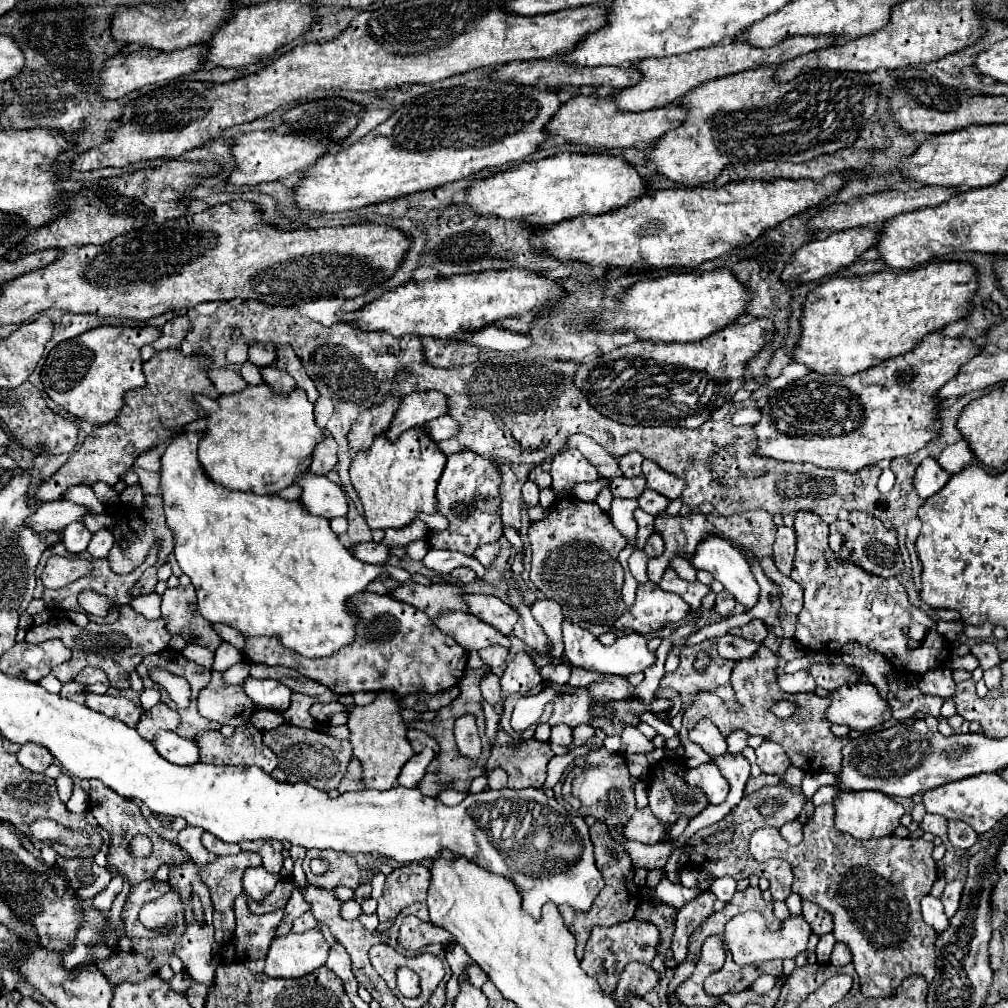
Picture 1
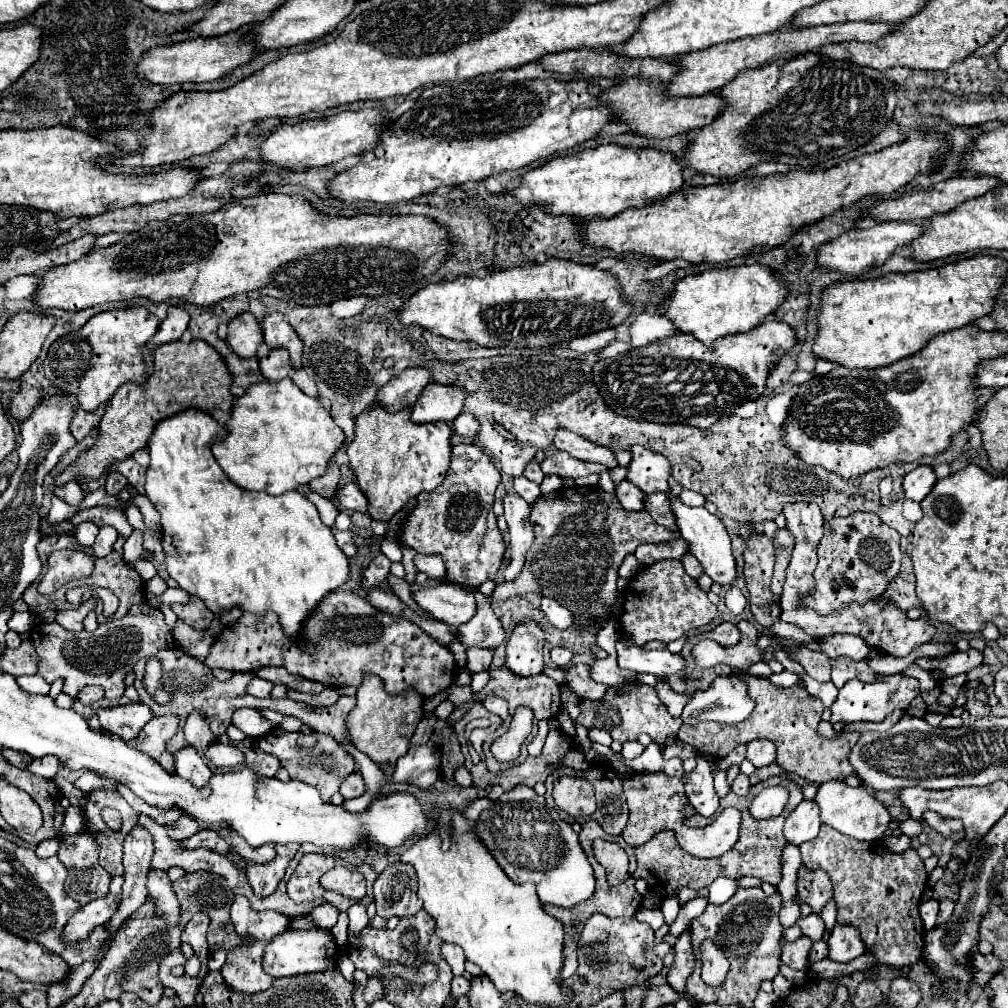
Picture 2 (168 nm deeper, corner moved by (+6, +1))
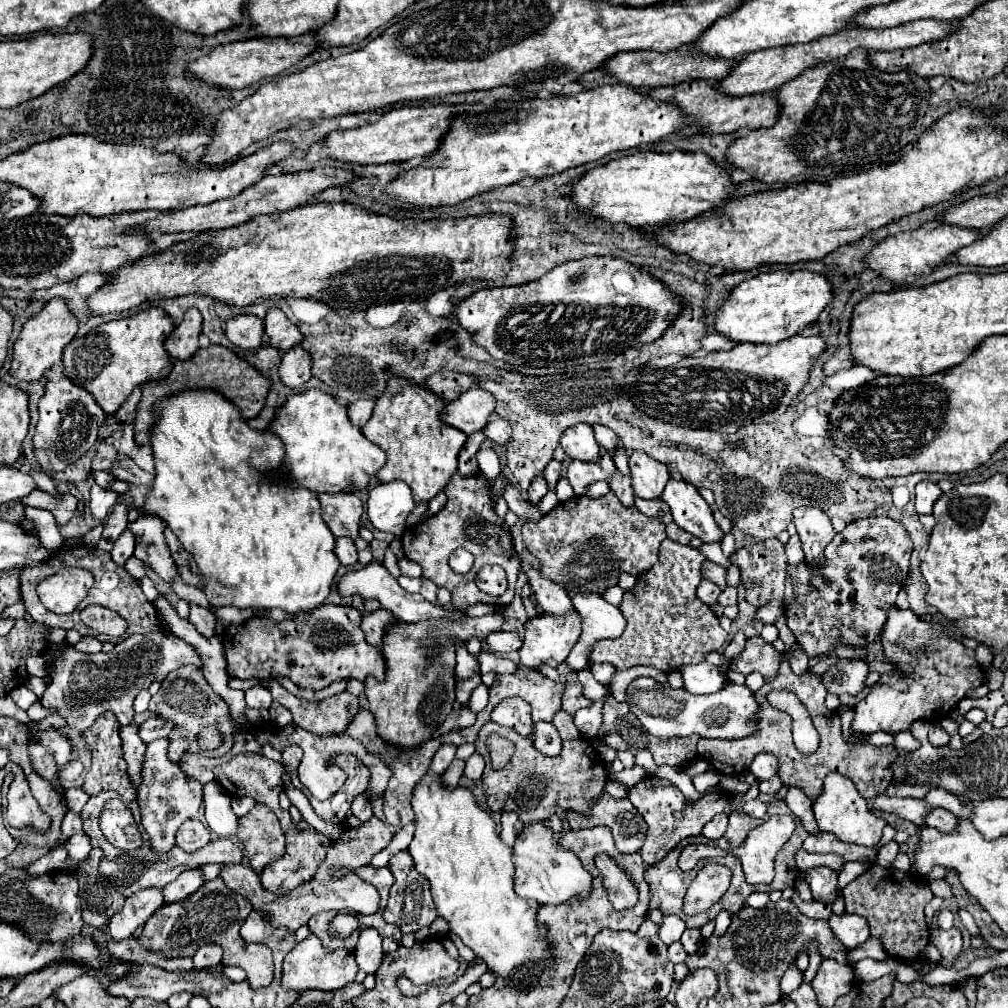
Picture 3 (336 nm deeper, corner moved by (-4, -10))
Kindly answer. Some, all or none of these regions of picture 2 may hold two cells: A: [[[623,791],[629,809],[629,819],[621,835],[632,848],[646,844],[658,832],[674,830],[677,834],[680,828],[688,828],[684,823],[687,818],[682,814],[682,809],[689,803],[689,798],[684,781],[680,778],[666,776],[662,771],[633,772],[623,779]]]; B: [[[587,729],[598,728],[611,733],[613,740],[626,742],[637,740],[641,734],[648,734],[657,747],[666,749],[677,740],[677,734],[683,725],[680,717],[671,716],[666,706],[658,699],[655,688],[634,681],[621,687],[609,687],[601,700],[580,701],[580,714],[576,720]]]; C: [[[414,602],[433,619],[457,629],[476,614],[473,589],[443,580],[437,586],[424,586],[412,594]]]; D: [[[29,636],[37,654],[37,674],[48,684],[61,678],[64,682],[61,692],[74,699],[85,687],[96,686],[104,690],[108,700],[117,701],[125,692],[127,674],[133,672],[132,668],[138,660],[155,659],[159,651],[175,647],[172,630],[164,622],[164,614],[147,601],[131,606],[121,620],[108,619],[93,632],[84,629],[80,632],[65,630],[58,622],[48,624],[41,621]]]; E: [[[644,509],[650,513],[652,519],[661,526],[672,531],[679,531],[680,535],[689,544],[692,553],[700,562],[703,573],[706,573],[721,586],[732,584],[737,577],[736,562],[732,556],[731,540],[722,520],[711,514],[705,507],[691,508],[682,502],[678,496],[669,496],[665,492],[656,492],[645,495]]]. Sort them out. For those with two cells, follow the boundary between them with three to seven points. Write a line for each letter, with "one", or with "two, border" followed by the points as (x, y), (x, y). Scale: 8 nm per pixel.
A: one
B: one
C: one
D: one
E: two, border (669, 496), (669, 505), (673, 513), (675, 525), (679, 530)

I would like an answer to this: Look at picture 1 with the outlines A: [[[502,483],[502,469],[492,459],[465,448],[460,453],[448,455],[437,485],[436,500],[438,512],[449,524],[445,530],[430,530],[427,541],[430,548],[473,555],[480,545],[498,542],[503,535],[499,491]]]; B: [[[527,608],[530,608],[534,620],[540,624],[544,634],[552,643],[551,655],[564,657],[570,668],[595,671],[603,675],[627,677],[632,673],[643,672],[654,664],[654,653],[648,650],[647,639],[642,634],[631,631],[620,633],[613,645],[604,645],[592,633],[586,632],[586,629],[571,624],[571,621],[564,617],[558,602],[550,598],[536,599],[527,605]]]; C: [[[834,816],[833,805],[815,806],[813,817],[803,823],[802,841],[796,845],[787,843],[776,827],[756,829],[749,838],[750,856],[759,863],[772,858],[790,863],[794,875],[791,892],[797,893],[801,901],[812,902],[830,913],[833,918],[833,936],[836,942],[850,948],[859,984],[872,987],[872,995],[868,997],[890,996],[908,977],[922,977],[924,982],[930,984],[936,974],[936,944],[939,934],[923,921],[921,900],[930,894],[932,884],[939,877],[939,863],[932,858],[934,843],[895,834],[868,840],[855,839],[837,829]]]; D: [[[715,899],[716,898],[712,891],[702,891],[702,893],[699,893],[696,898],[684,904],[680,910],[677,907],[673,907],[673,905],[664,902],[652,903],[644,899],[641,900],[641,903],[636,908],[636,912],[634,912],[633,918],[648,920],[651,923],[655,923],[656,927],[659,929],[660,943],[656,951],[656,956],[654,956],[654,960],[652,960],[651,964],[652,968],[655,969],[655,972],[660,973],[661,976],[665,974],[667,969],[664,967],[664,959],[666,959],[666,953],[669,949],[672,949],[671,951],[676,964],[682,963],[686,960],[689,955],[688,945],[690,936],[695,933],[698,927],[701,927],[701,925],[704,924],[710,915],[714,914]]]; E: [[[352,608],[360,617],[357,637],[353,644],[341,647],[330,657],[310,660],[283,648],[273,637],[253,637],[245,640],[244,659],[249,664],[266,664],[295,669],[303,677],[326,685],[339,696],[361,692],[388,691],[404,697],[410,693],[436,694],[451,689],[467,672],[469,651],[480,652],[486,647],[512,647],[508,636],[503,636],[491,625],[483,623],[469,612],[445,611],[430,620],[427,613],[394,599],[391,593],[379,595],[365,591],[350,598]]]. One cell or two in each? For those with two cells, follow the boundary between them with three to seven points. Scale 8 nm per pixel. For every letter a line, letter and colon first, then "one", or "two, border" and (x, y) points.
A: one
B: two, border (564, 617), (561, 624), (563, 656)
C: one
D: two, border (678, 909), (674, 930), (670, 939), (671, 948)
E: two, border (433, 620), (432, 622), (437, 628), (449, 634), (468, 652)

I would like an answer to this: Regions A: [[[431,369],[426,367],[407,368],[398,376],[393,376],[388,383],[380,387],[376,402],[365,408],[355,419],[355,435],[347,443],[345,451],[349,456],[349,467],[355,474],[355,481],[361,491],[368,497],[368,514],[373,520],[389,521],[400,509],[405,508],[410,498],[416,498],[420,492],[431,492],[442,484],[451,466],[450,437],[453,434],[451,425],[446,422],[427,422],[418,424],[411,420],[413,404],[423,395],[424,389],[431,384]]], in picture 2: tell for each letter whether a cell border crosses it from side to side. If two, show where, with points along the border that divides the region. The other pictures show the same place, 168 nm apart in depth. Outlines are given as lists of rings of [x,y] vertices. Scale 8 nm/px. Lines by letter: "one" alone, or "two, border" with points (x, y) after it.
A: two, border (376, 403), (379, 403), (389, 411), (398, 410), (405, 405), (412, 407)

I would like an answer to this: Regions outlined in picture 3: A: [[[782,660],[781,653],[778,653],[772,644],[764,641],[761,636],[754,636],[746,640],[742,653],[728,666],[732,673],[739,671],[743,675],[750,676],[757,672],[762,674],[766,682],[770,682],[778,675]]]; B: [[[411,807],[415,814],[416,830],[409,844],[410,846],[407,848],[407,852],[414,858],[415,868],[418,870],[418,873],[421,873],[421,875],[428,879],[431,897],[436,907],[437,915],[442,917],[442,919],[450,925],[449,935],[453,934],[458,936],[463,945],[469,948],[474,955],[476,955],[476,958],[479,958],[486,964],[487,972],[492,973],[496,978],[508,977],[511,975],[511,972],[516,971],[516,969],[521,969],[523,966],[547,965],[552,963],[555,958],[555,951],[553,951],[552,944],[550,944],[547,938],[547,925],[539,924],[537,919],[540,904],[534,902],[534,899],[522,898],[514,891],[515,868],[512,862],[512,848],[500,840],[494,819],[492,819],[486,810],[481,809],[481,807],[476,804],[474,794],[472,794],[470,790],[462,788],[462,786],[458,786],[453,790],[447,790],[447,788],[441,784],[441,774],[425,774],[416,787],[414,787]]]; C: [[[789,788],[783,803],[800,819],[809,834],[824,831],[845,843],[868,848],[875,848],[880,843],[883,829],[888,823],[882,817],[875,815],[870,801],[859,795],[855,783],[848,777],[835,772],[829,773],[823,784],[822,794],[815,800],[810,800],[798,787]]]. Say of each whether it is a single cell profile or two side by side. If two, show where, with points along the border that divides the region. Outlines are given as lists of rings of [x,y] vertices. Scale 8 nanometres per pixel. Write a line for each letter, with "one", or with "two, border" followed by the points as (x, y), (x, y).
A: one
B: one
C: two, border (813, 800), (811, 809), (814, 822), (819, 830)

